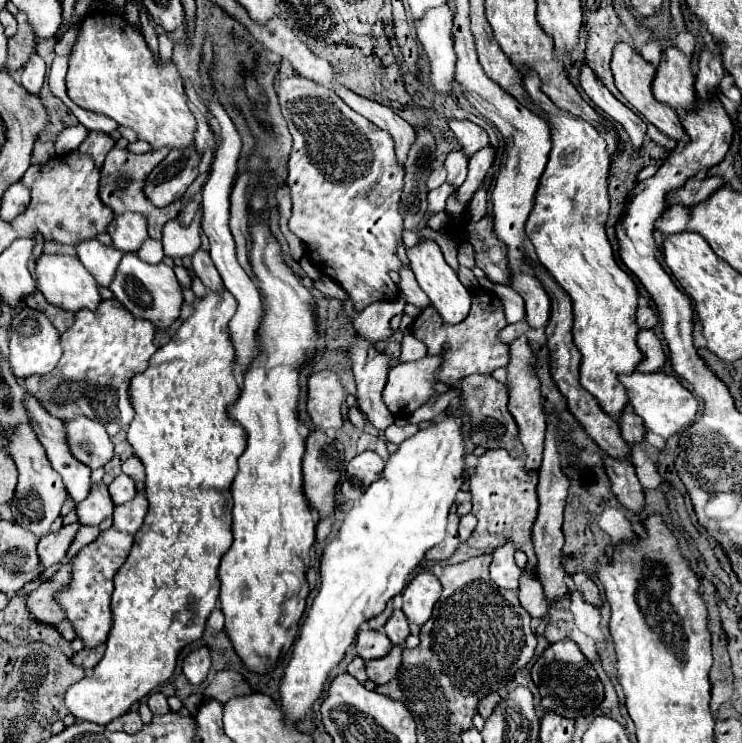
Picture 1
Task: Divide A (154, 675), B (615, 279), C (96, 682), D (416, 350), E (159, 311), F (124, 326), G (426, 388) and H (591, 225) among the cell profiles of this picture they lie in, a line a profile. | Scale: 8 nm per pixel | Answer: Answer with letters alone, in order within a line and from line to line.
A C
B H
D
E
F
G

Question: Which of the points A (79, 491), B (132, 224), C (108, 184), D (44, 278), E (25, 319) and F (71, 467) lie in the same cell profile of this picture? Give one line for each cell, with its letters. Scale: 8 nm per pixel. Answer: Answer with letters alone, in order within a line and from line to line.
A F
B
C
D
E

